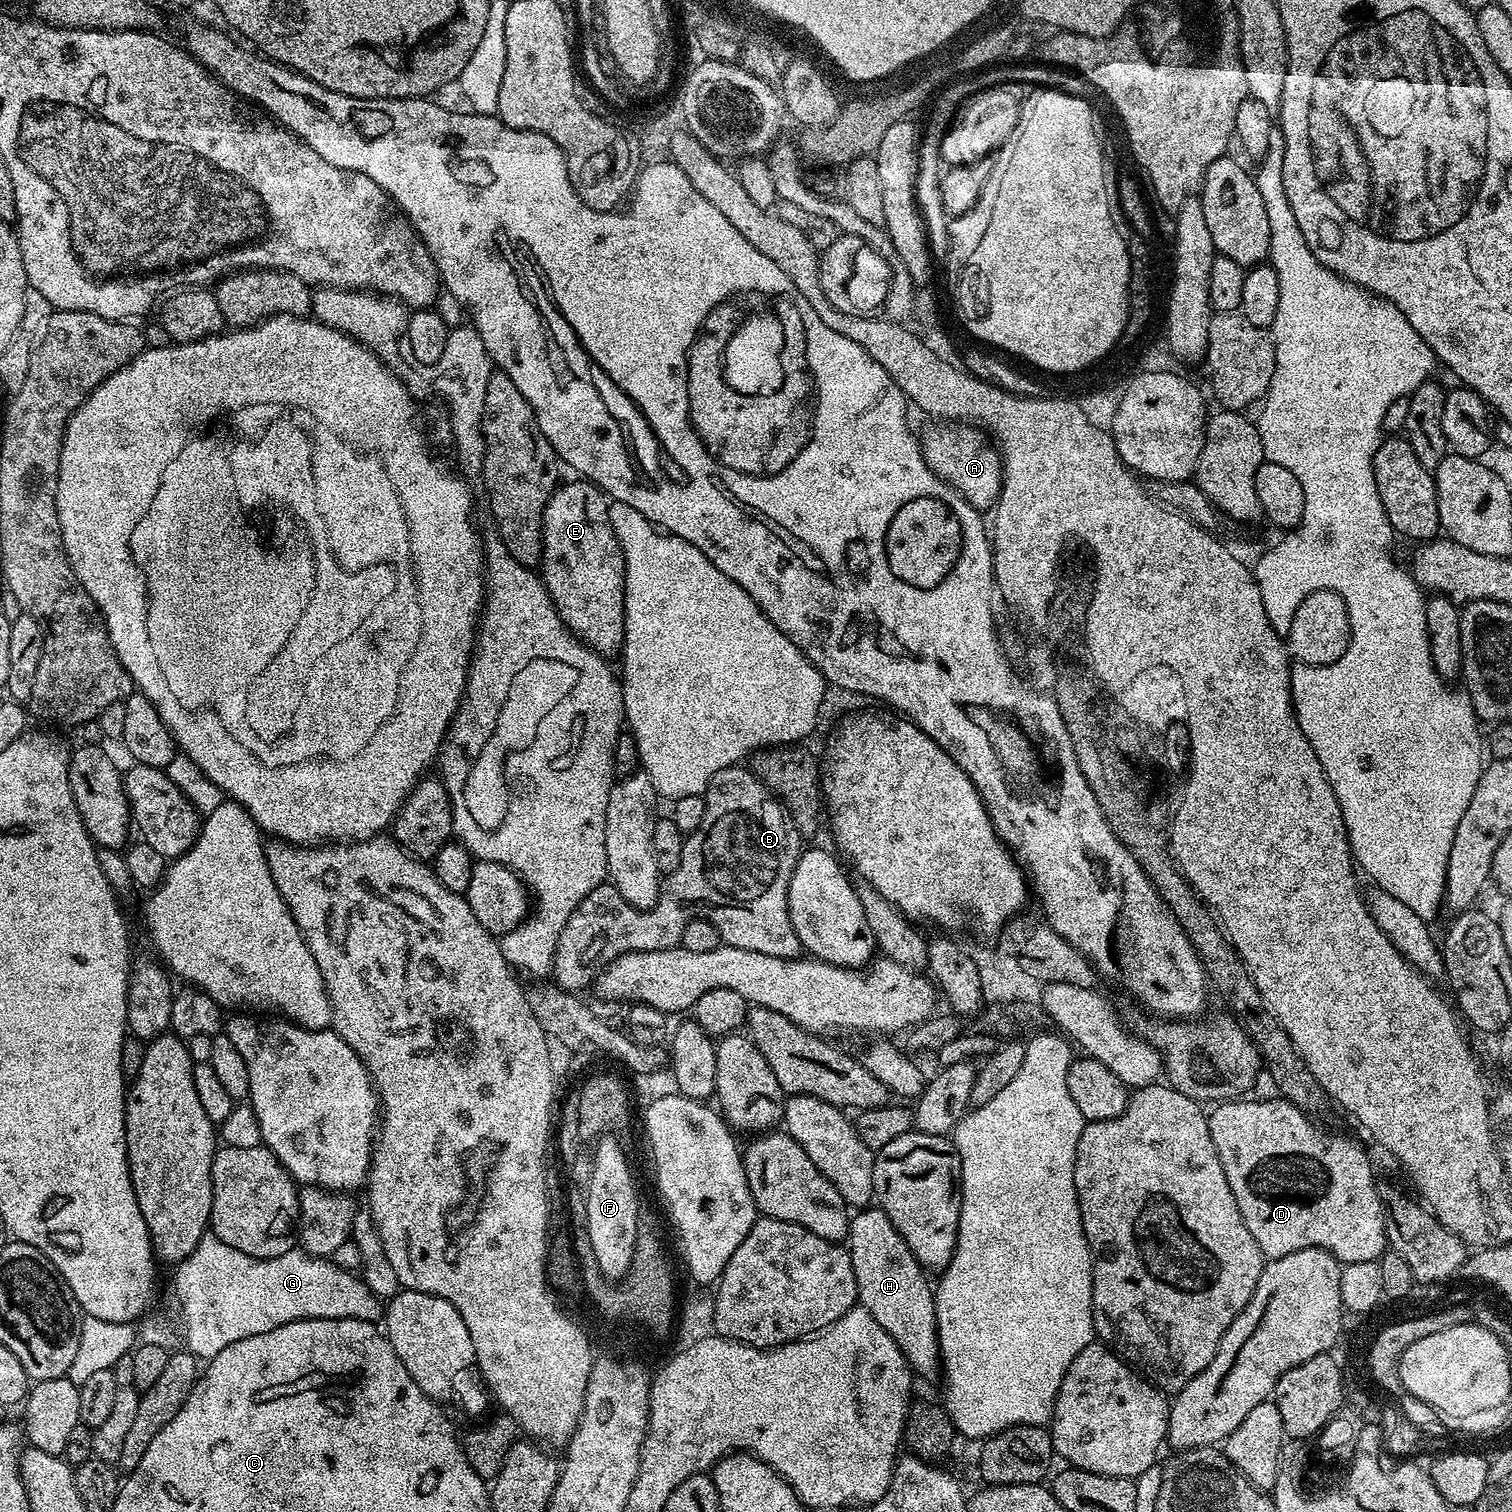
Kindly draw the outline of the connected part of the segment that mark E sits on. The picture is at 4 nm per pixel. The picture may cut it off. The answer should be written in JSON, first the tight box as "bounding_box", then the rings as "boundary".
{"bounding_box":[538,478,624,653],"boundary":[[[583,478],[572,479],[576,480],[561,483],[546,502],[544,549],[538,572],[568,629],[598,653],[619,653],[624,643],[624,552],[610,526],[610,500],[595,484]]]}

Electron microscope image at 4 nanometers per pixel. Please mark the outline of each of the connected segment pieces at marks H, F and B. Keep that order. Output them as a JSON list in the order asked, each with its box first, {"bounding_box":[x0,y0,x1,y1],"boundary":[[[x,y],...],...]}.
[{"bounding_box":[846,1207,941,1376],"boundary":[[[880,1207],[861,1208],[848,1221],[846,1247],[852,1254],[859,1307],[874,1314],[874,1322],[898,1342],[913,1373],[932,1376],[941,1371],[940,1343],[936,1333],[936,1298],[933,1285],[898,1234],[894,1222]]]},{"bounding_box":[584,1135,641,1282],"boundary":[[[602,1135],[595,1141],[596,1149],[592,1152],[592,1173],[588,1176],[588,1193],[584,1196],[584,1224],[586,1244],[590,1256],[600,1267],[600,1272],[609,1281],[616,1282],[625,1277],[633,1258],[636,1238],[641,1231],[640,1196],[636,1193],[636,1180],[632,1177],[632,1168],[628,1165],[628,1156],[624,1148],[615,1140],[615,1135]]]},{"bounding_box":[550,766,802,994],"boundary":[[[733,766],[718,770],[718,774],[714,774],[714,778],[710,778],[708,790],[704,793],[704,813],[702,814],[702,822],[698,826],[698,830],[687,833],[684,845],[682,846],[682,862],[678,862],[678,866],[673,872],[667,873],[663,877],[660,885],[660,896],[652,908],[638,909],[628,904],[626,899],[619,893],[612,882],[599,884],[594,890],[590,890],[590,894],[586,894],[586,898],[582,898],[582,902],[578,902],[578,906],[574,910],[574,914],[570,914],[570,918],[566,922],[566,926],[562,930],[562,934],[558,938],[558,946],[554,954],[554,962],[550,973],[555,987],[563,988],[569,994],[580,994],[584,987],[593,983],[594,977],[599,973],[600,969],[605,968],[610,962],[614,962],[622,954],[627,952],[649,952],[650,950],[666,950],[667,948],[677,947],[683,938],[683,928],[687,926],[691,920],[703,918],[712,923],[720,935],[724,944],[729,944],[735,948],[742,950],[754,950],[758,954],[770,954],[776,958],[786,958],[787,960],[799,957],[802,949],[800,939],[794,930],[794,926],[790,922],[790,910],[788,909],[788,891],[790,890],[790,878],[794,866],[798,862],[802,851],[802,837],[799,830],[796,829],[796,823],[792,821],[792,813],[784,807],[780,797],[775,796],[768,789],[768,785],[756,775],[751,767]]]}]

